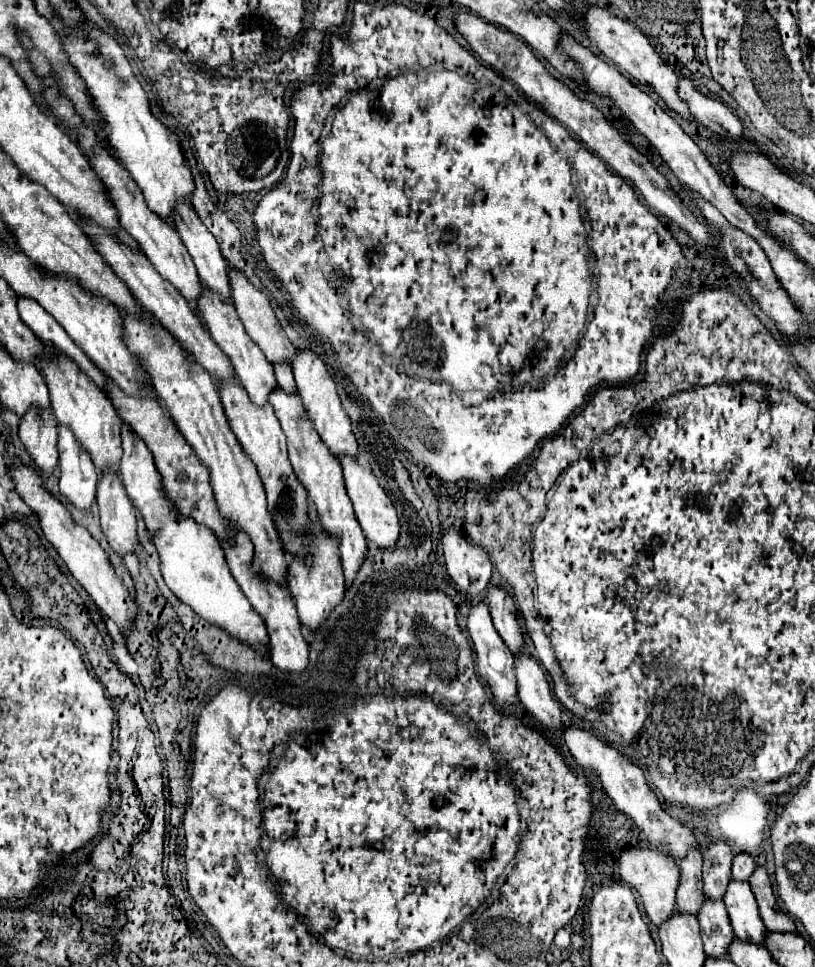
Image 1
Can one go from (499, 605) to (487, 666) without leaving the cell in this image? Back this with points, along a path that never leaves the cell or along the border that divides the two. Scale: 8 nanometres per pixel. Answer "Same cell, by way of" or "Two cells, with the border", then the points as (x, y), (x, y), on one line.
Two cells, with the border (486, 602), (490, 609), (494, 628), (500, 633), (501, 639), (504, 639), (509, 651), (515, 657)

